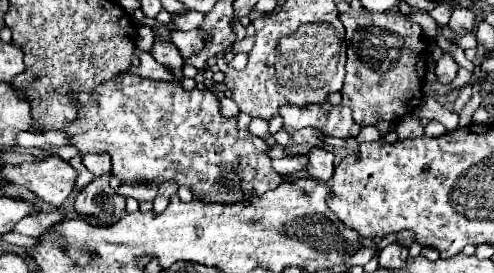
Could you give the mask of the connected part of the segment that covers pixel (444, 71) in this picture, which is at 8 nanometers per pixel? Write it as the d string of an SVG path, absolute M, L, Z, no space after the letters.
M442 52L442 56L436 62L436 68L434 68L434 74L436 74L438 82L442 82L442 84L452 82L454 76L456 76L456 72L458 72L456 60L448 52Z

